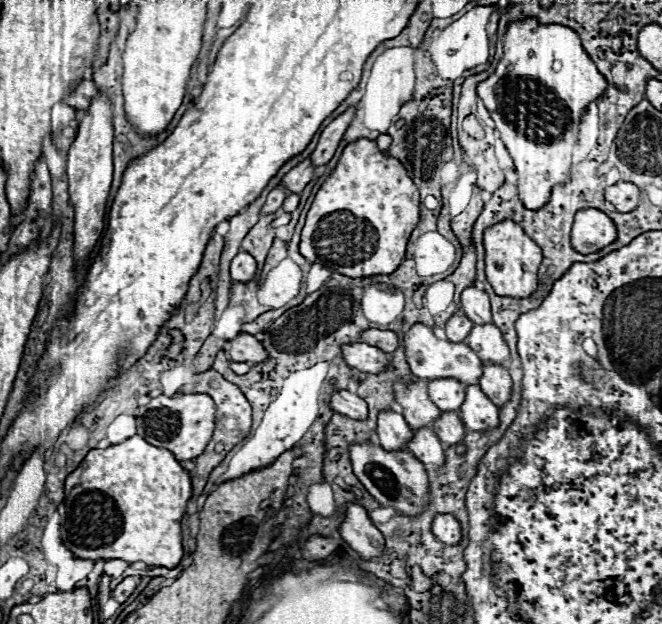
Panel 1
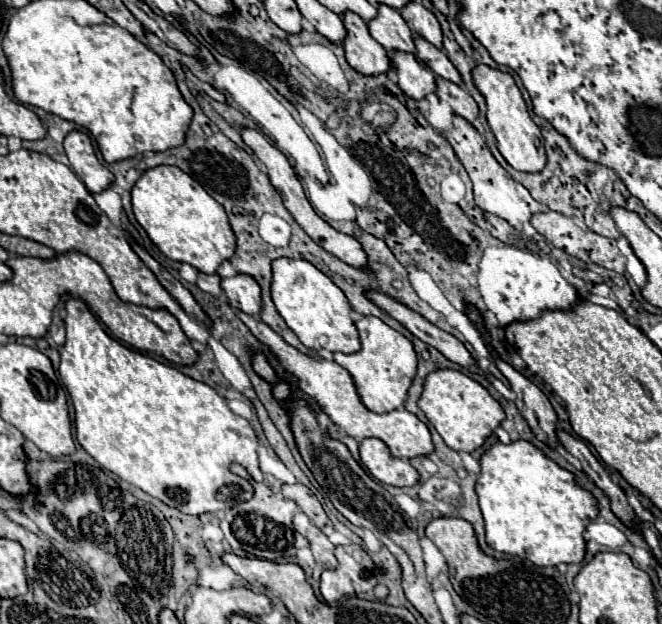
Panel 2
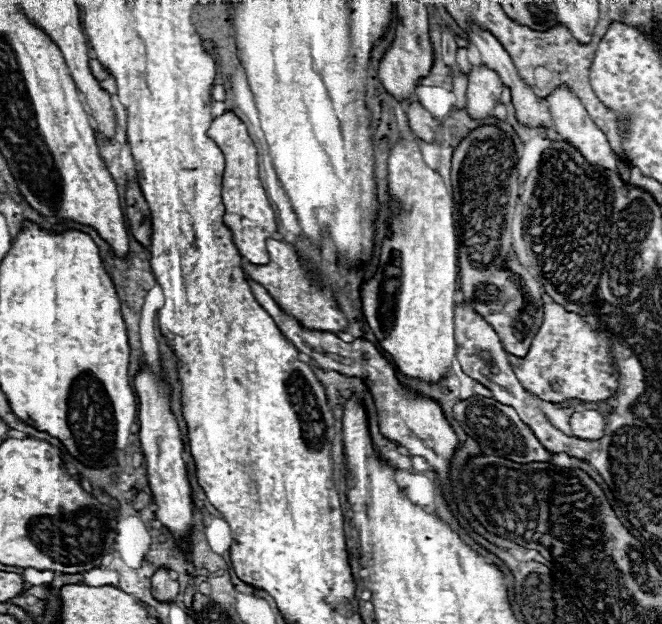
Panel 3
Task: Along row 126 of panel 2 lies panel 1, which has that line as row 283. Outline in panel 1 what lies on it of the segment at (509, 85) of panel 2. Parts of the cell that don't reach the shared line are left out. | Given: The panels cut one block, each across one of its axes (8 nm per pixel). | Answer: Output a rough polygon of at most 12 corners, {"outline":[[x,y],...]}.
{"outline":[[512,220],[484,230],[486,278],[500,296],[538,288],[540,246]]}

